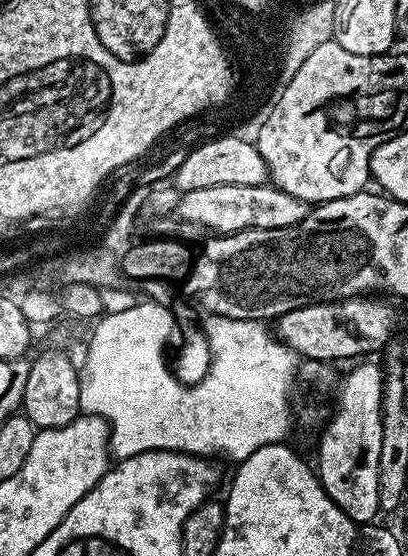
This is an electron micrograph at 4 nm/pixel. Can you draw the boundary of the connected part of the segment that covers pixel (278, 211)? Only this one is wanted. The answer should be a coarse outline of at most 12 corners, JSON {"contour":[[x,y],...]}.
{"contour":[[263,182],[178,198],[181,223],[209,233],[283,229],[310,204]]}

